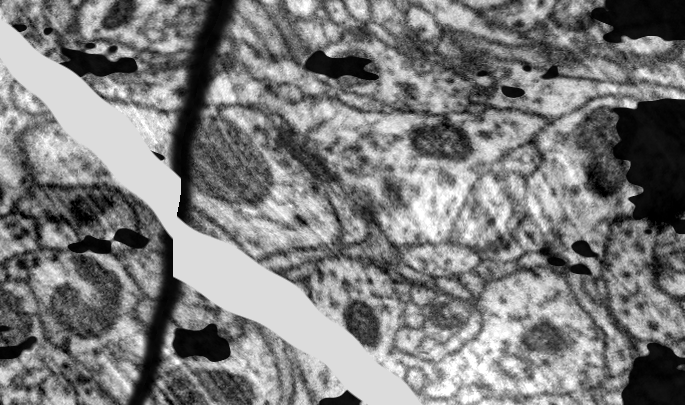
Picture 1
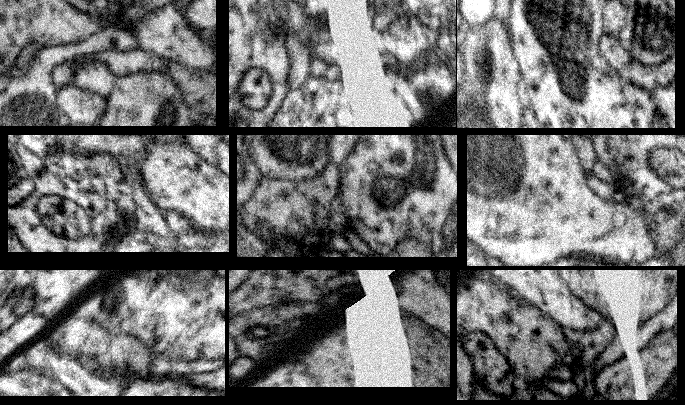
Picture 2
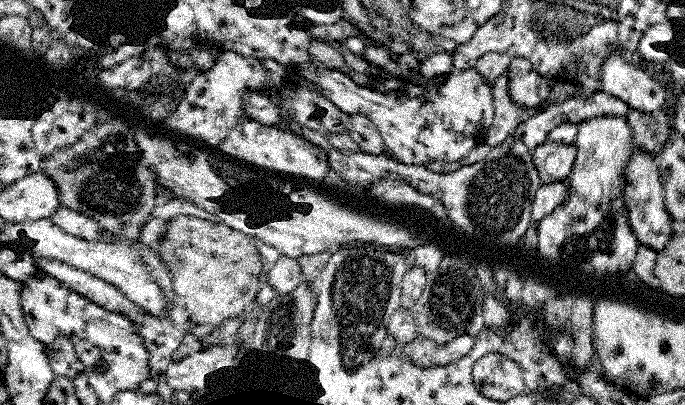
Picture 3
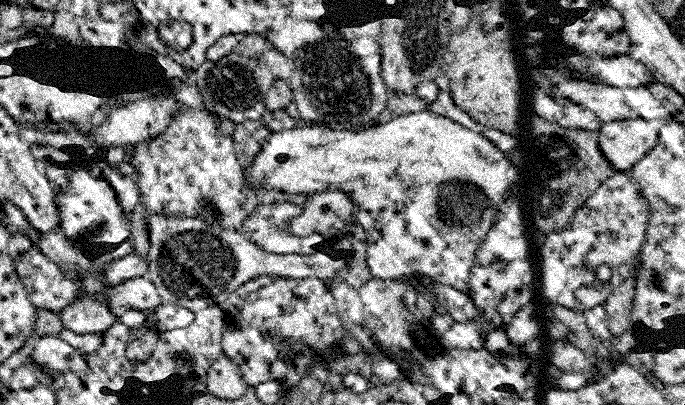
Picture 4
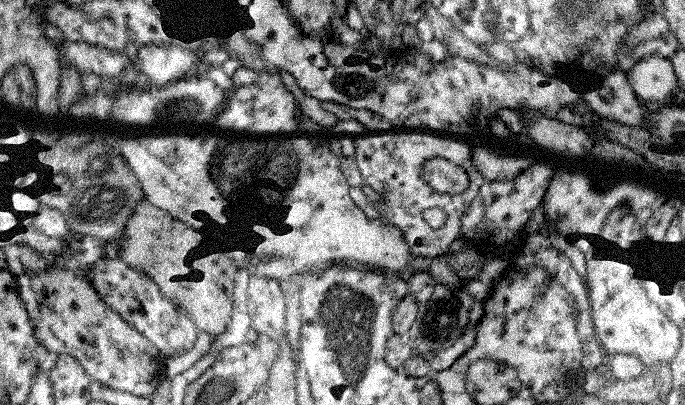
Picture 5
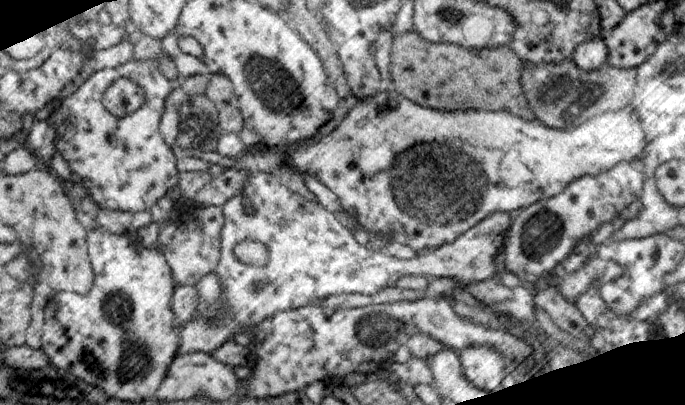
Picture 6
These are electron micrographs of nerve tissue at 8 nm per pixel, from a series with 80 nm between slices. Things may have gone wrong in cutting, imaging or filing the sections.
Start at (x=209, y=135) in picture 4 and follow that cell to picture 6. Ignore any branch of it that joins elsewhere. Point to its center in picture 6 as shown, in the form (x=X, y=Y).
(x=194, y=249)

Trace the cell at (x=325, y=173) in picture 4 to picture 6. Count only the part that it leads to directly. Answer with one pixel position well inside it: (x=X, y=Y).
(x=423, y=177)

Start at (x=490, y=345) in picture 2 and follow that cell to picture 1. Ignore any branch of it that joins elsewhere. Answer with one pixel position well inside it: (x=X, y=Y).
(x=59, y=399)

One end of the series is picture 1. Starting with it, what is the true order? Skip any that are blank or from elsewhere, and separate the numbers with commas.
1, 6, 5, 2, 3, 4

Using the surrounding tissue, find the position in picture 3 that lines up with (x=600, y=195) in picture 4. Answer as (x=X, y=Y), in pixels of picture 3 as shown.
(x=70, y=144)

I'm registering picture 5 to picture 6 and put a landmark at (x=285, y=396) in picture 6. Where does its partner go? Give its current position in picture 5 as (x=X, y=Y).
(x=464, y=65)

